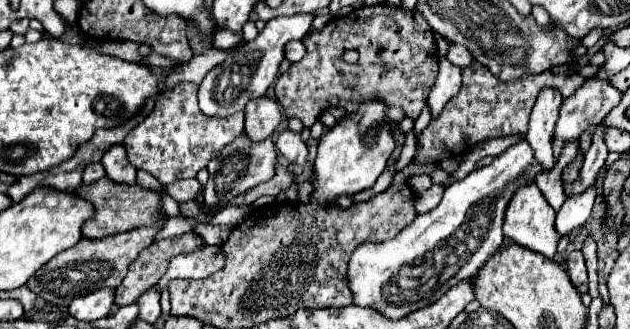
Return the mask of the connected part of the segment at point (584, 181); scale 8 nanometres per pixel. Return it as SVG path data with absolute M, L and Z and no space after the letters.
M606 125L596 127L592 147L590 147L590 151L584 155L584 163L582 163L582 167L580 167L578 177L576 177L572 183L564 183L564 193L566 193L566 197L574 197L574 195L584 193L584 191L596 181L596 173L604 167L604 161L606 161L606 157L608 157L608 151L606 151L606 145L602 143L602 131L606 131Z

